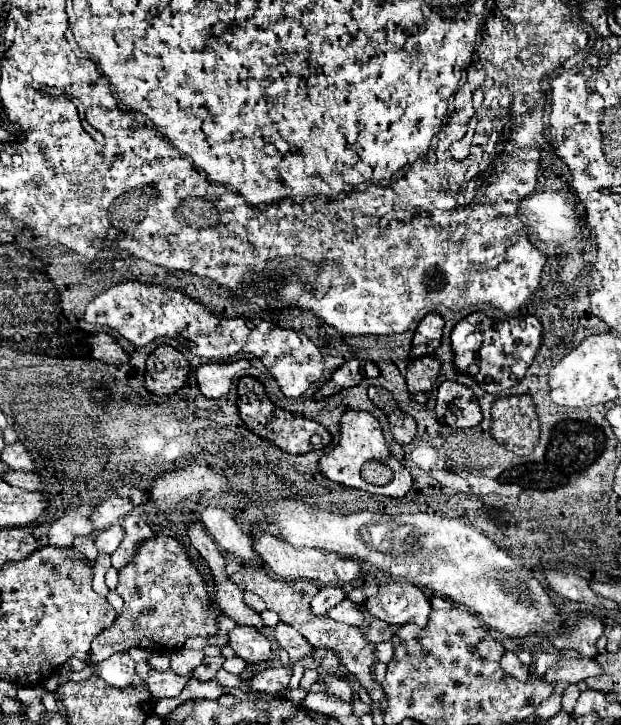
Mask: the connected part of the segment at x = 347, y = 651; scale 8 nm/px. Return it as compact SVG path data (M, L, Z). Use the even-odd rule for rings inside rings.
M248 565L243 567L238 573L234 573L230 576L230 579L240 587L240 589L246 589L246 591L252 591L256 593L258 597L262 597L262 601L268 605L268 609L276 611L280 615L280 621L282 623L288 623L292 625L300 635L306 637L306 641L314 647L314 649L320 649L320 647L330 647L334 649L346 669L358 677L361 685L366 687L366 691L372 701L380 701L385 696L382 686L374 679L372 679L372 665L374 665L374 647L370 641L364 639L364 633L360 627L352 627L352 625L344 625L344 623L338 623L338 621L332 621L328 615L314 615L310 611L310 601L312 597L320 591L320 587L314 583L314 581L308 581L308 579L300 579L300 581L292 581L292 579L272 579L262 567L256 567L256 565Z

